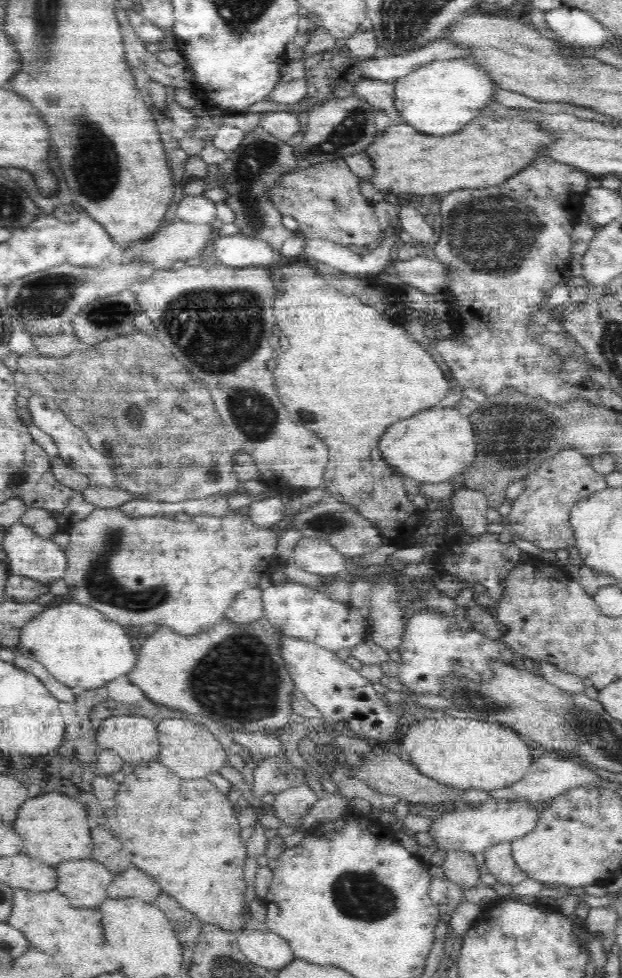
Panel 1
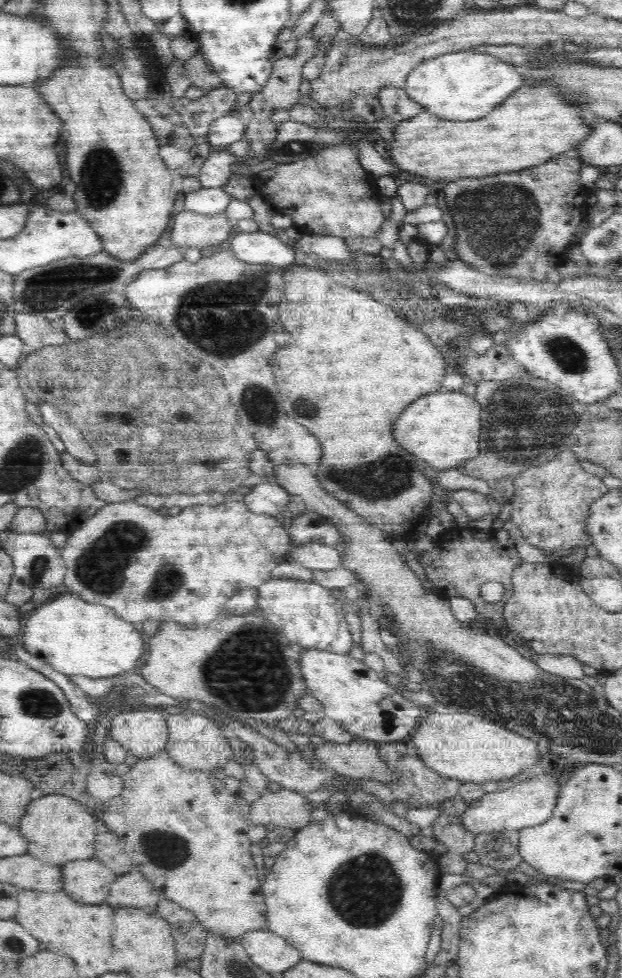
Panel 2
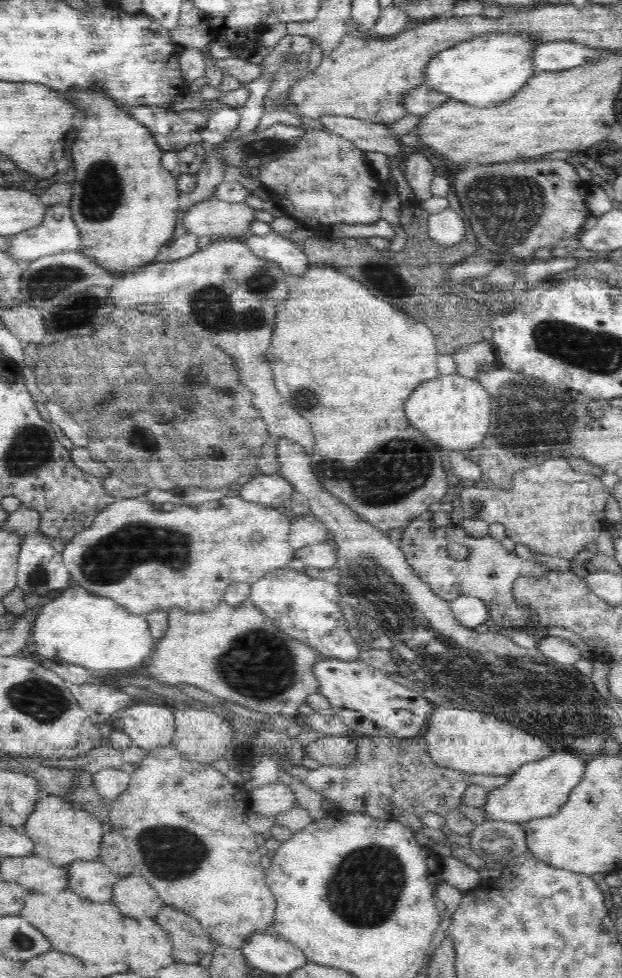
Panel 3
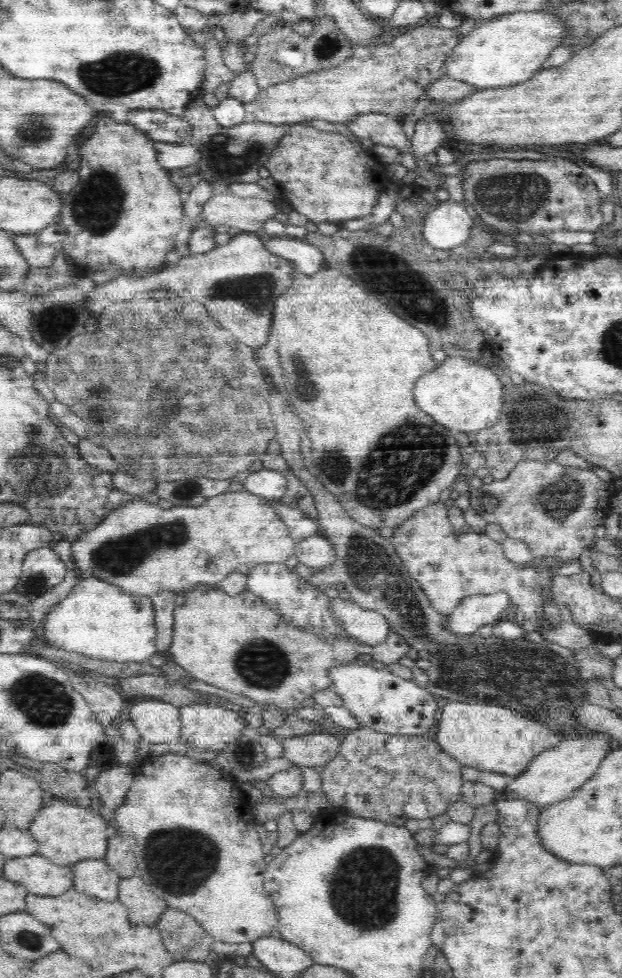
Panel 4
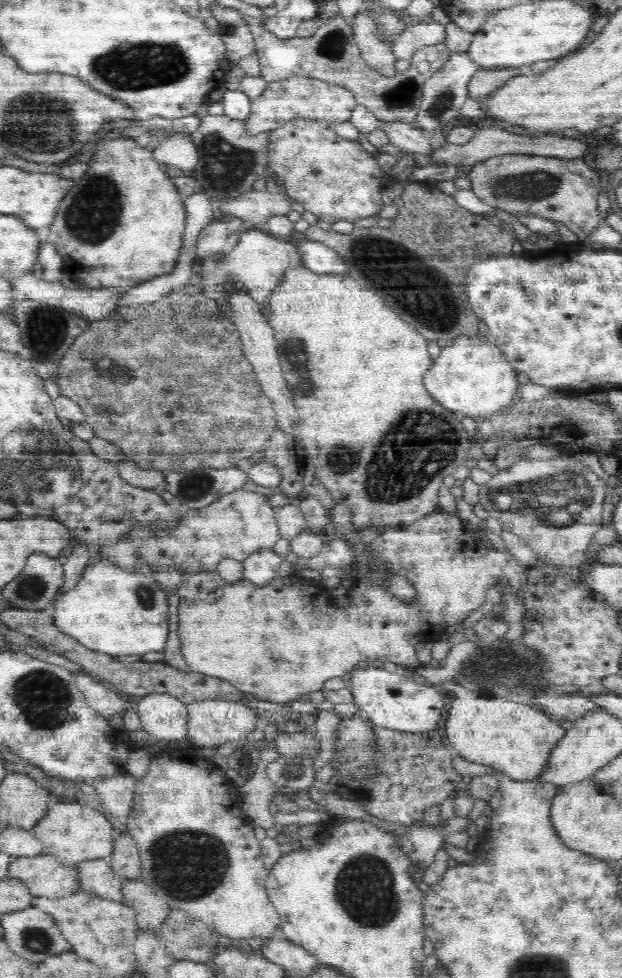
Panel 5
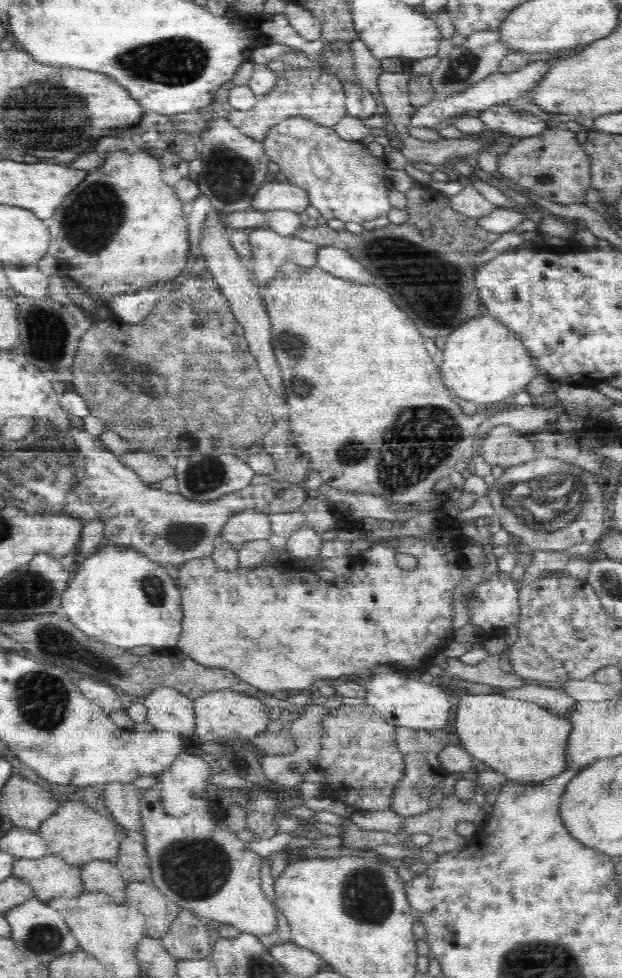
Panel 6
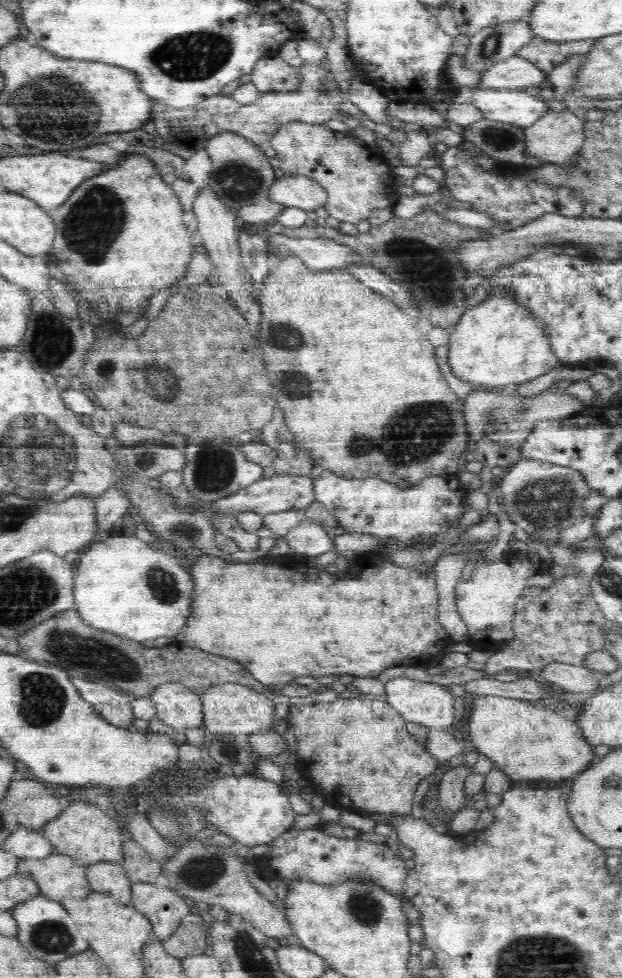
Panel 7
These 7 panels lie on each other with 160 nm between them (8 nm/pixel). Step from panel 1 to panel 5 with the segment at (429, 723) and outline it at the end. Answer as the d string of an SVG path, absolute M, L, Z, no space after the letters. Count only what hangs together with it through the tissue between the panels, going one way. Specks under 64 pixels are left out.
M456 684L450 686L448 690L454 690L456 696L450 703L445 735L448 738L448 747L455 755L472 763L488 766L502 777L513 780L534 781L544 772L552 750L565 736L567 725L564 722L553 720L542 710L538 712L522 704L506 702L505 698L484 698Z

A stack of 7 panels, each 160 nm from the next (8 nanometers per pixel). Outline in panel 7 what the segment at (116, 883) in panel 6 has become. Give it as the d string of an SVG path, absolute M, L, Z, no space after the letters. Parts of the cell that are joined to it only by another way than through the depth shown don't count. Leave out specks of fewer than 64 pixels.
M102 860L86 867L92 892L112 892L112 890L116 892L116 890L124 890L132 886L130 880L126 878L121 862Z

